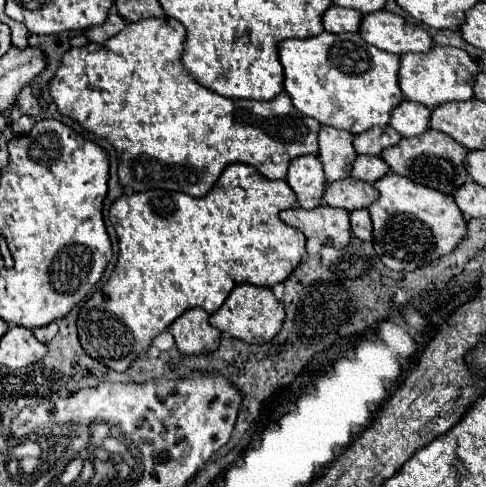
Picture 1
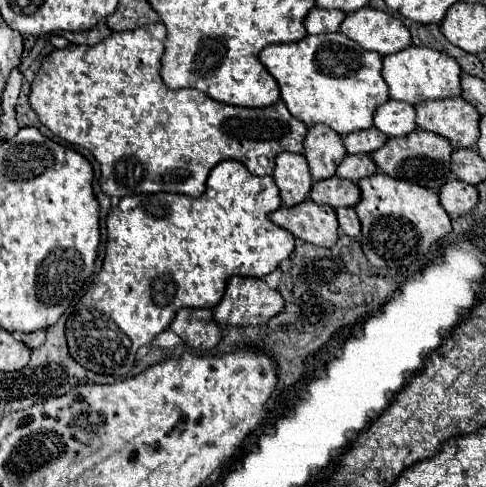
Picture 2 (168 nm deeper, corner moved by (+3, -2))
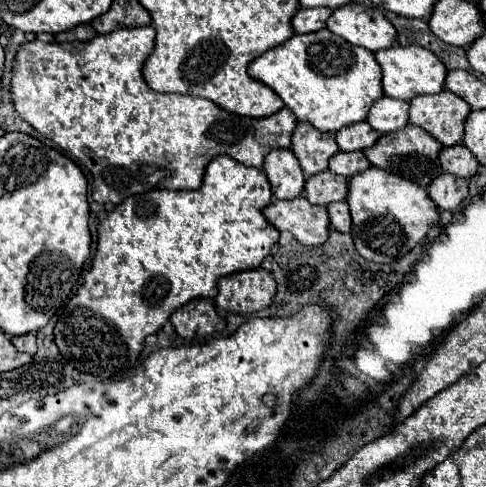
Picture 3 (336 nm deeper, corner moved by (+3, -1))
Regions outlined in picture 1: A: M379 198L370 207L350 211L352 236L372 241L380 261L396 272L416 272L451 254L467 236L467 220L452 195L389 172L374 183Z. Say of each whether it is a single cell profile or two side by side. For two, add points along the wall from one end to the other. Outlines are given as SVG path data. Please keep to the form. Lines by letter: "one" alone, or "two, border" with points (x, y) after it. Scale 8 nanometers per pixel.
A: two, border (368, 208), (372, 221), (372, 240)

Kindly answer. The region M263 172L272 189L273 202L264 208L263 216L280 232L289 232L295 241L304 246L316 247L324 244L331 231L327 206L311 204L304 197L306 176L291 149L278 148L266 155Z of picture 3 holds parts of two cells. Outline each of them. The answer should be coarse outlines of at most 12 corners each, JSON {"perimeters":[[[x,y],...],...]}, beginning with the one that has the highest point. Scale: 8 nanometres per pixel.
{"perimeters":[[[291,149],[271,150],[263,172],[273,199],[303,195],[307,179]],[[304,195],[277,200],[263,216],[304,246],[324,244],[327,206]]]}

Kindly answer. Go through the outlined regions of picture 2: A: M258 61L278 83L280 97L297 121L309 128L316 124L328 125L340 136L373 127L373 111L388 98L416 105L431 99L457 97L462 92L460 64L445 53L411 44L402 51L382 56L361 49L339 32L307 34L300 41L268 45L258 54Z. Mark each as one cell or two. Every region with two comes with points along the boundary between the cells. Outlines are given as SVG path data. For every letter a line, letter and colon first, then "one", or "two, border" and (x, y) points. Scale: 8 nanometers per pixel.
A: two, border (383, 56), (380, 74), (388, 87), (389, 97)

